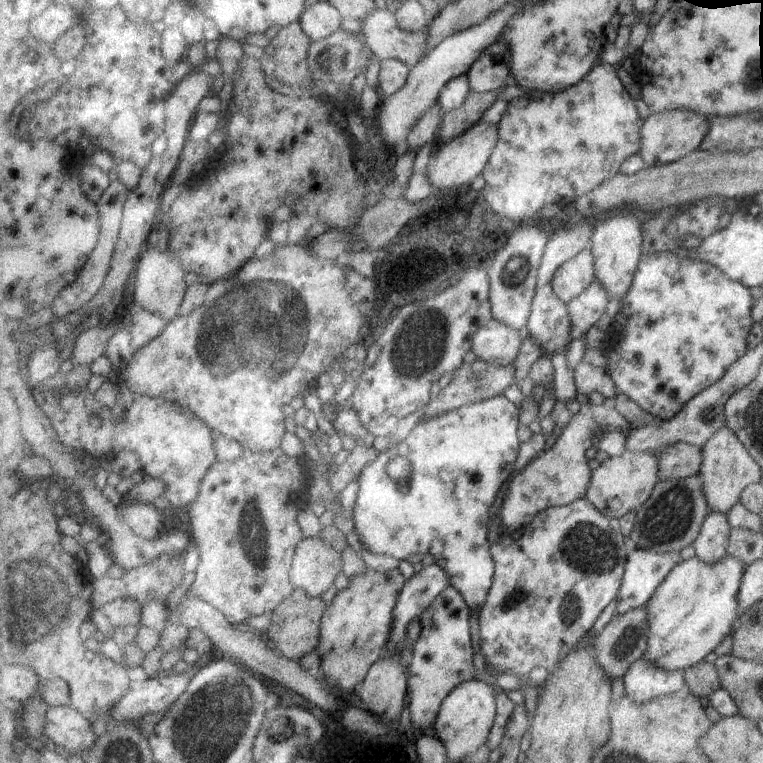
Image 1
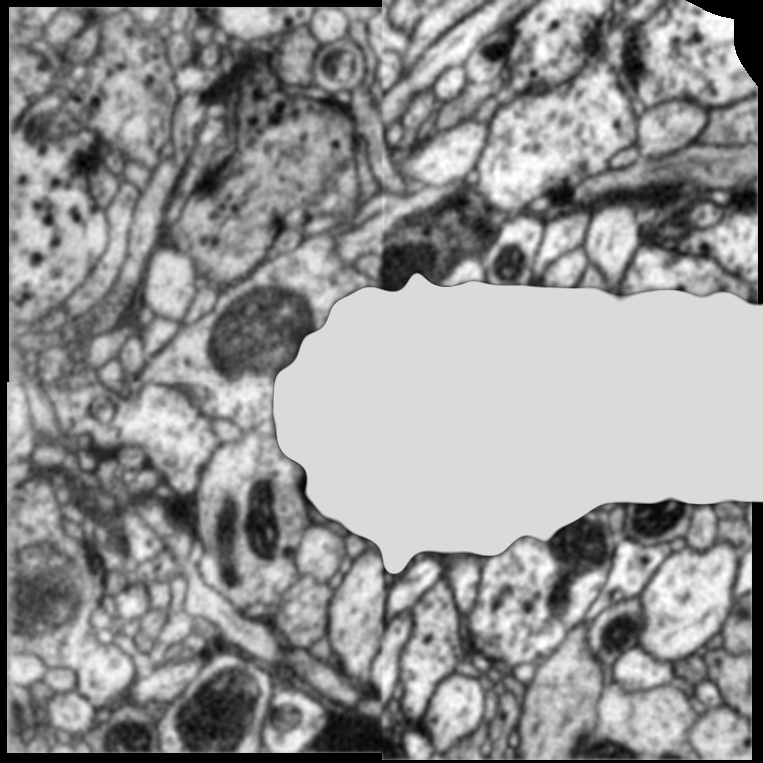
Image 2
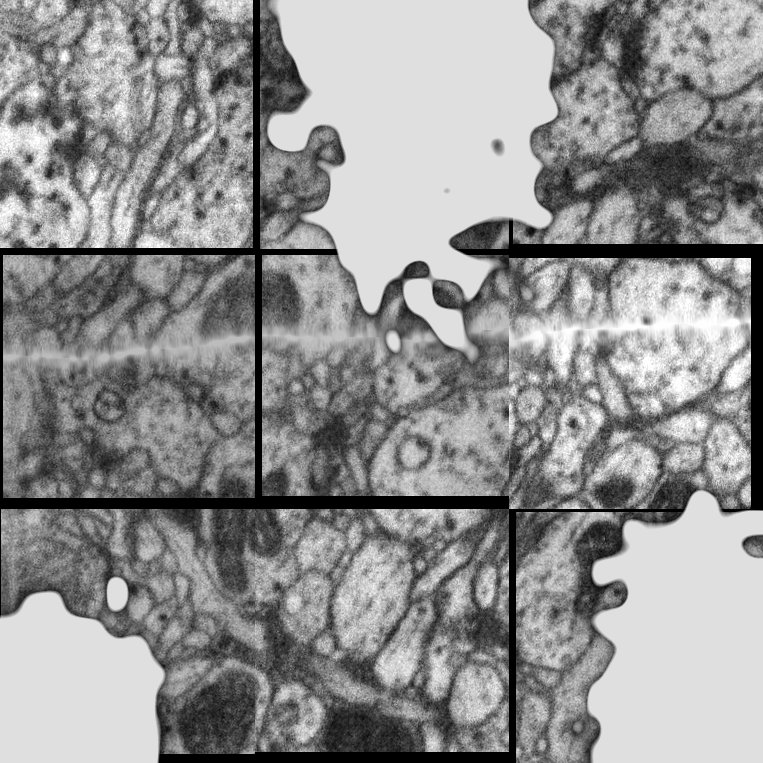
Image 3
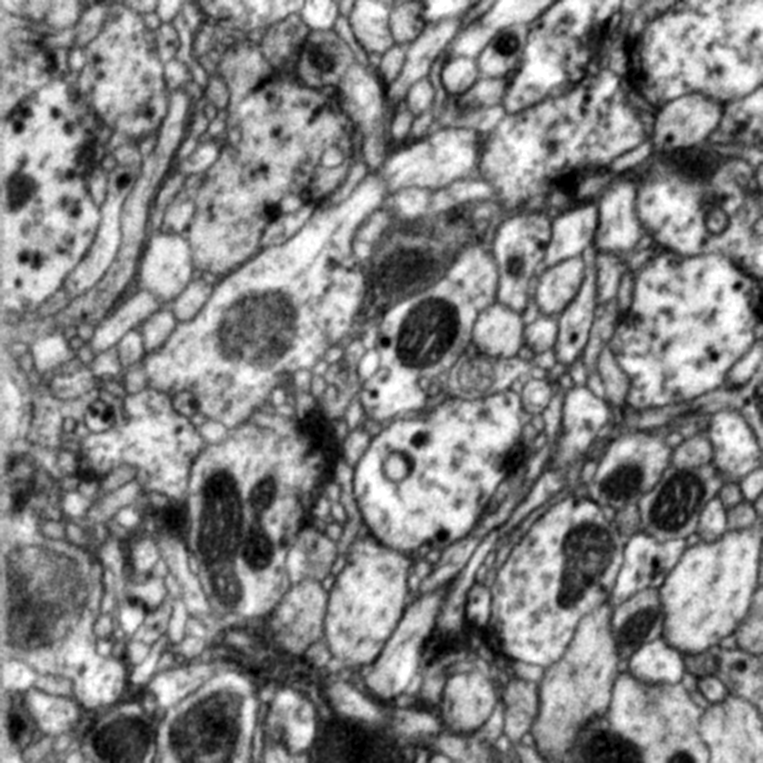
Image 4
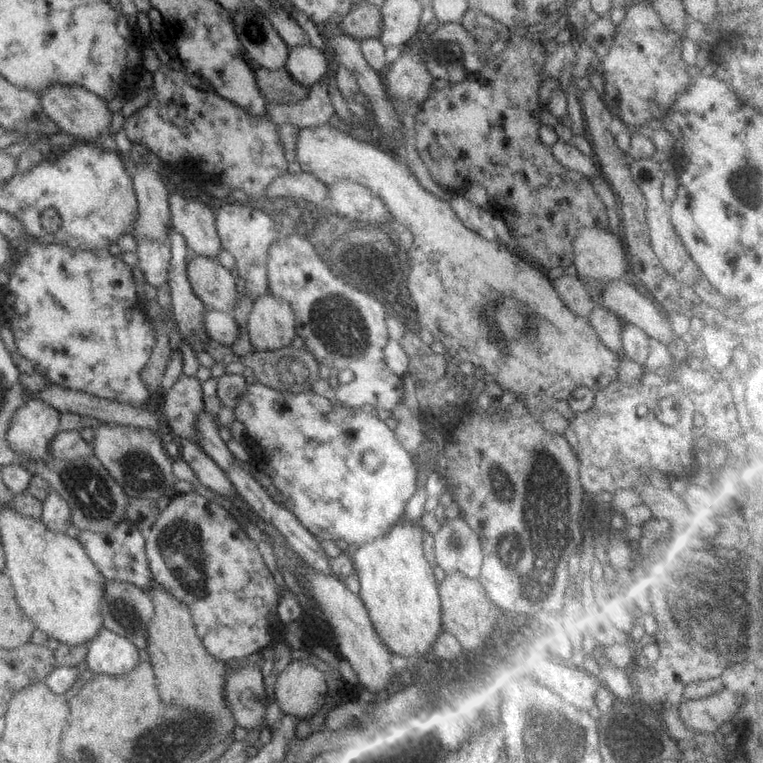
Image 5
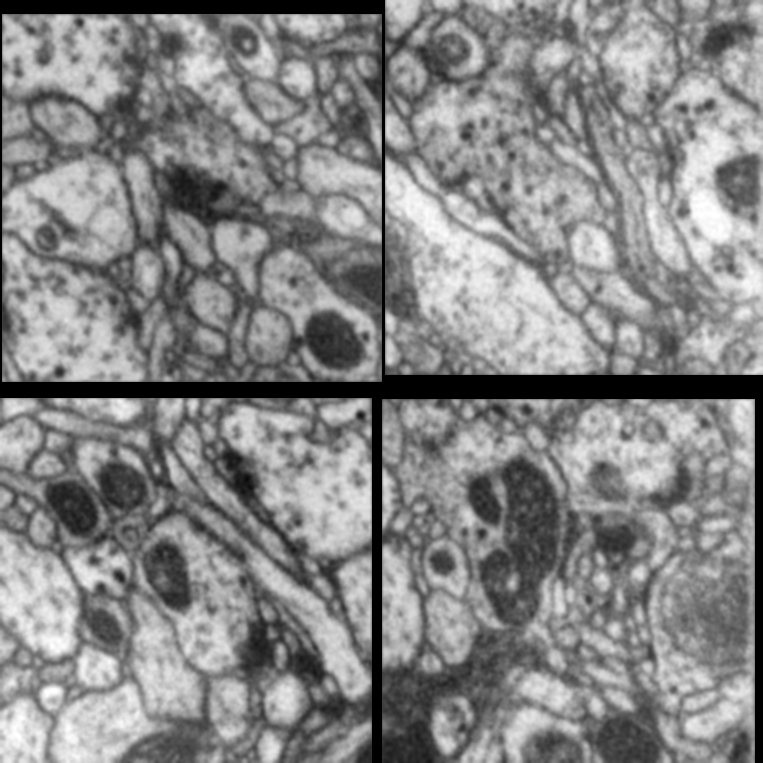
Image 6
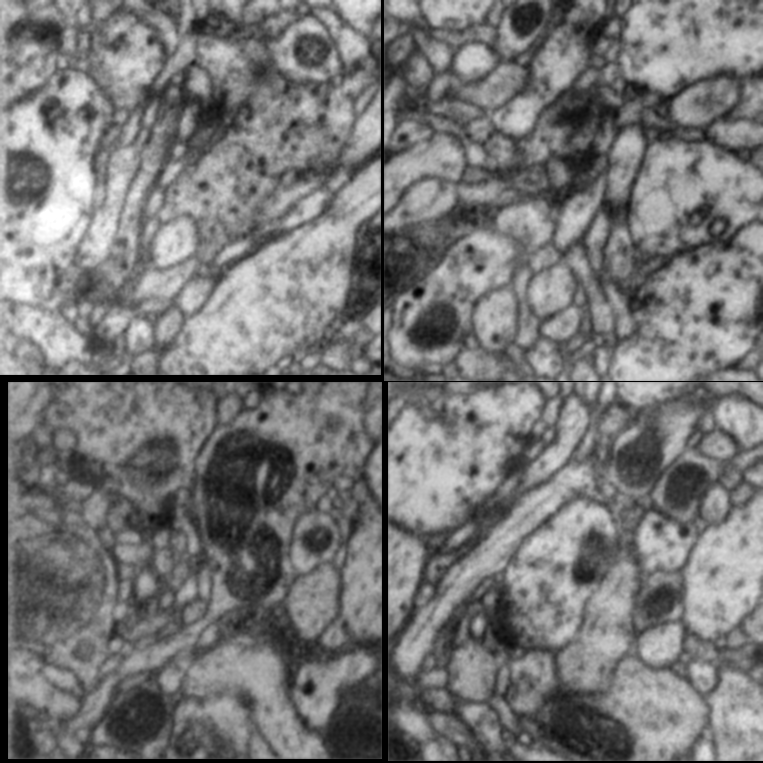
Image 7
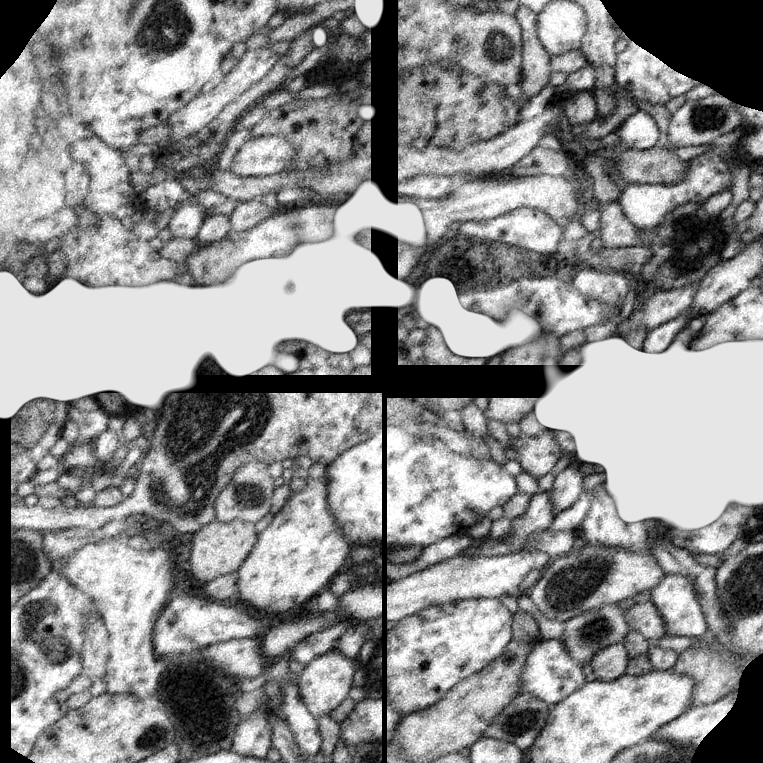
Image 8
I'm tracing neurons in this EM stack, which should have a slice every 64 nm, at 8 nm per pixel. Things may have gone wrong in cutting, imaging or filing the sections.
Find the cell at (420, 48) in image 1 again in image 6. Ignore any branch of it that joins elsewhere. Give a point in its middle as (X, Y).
(400, 8)

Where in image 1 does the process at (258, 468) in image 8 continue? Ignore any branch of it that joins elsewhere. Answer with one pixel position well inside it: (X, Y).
(317, 563)

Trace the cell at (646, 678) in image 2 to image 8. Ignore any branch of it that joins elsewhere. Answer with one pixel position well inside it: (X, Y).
(492, 758)

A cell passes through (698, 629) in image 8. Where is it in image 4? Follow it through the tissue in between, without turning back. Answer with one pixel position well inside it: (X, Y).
(737, 453)

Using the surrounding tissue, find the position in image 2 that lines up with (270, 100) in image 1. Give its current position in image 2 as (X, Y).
(278, 107)

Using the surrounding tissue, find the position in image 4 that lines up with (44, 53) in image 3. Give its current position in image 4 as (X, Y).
(54, 59)

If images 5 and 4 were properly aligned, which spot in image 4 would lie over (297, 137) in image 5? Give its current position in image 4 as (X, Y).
(471, 141)

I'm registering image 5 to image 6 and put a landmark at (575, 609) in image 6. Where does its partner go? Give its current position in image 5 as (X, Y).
(589, 589)

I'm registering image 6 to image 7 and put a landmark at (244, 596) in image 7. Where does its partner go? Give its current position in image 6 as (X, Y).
(518, 618)

